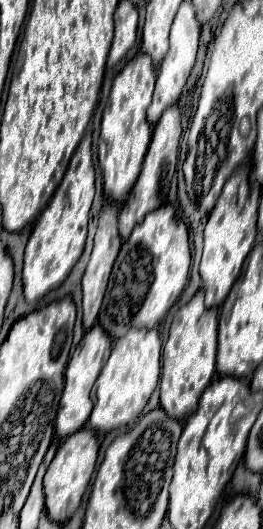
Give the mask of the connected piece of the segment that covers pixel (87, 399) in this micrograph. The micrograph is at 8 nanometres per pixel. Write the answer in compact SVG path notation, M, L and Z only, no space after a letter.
M95 324L95 328L91 328L81 344L77 346L77 350L73 352L67 370L65 370L65 388L61 394L61 402L59 402L59 412L57 412L57 420L55 420L55 432L61 438L71 436L71 432L77 432L89 418L93 402L91 402L91 386L97 380L107 356L111 352L111 336L107 336L107 332L103 332L103 328L99 324Z

